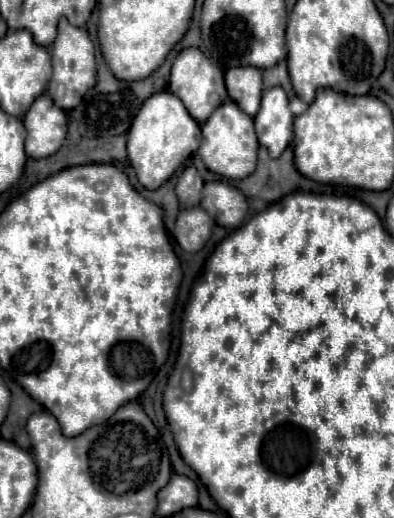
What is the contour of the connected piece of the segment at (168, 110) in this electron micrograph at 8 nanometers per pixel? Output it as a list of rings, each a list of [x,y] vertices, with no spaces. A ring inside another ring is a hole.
[[[167,90],[151,94],[143,102],[127,133],[128,161],[137,172],[137,180],[149,190],[159,188],[195,153],[199,147],[199,138],[199,124],[189,116],[189,112],[185,112],[185,106],[181,104],[181,100],[177,100],[177,96]]]

